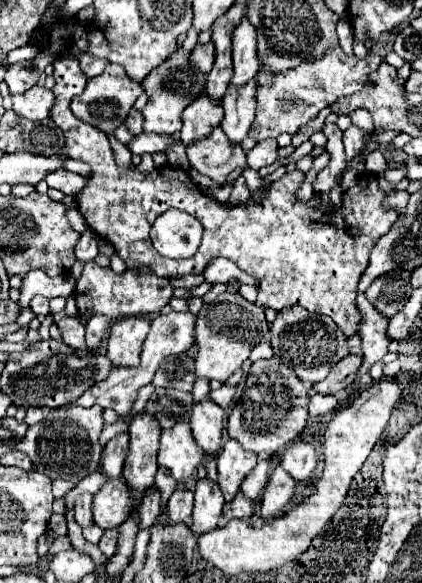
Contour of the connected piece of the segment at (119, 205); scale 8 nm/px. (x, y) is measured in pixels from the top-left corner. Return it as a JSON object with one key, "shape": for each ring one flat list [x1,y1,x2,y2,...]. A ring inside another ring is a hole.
{"shape":[[61,56,53,62,53,66,55,104,51,108,51,118,65,134,63,154,85,162,91,168,91,174,85,176,85,186,73,196,79,202,79,210,87,226,105,242,113,244,127,268,147,266,163,278,177,278,203,274,205,266,213,258,223,256,259,282,259,306,273,308,275,312,291,306,303,306,313,314,329,316,347,336,357,332,361,316,355,306,355,296,359,276,367,266,367,254,377,238,393,226,395,218,399,218,395,208,383,206,385,192,379,188,377,174,367,172,361,176,353,188,343,192,339,206,325,206,319,194,315,194,309,202,301,202,297,198,297,190,305,180,301,170,287,172,269,188,261,190,259,202,247,200,229,206,227,202,217,202,199,192,189,174,183,170,165,166,155,168,151,174,141,174,135,166,119,168,107,134,79,122,69,110,67,100,81,94,87,82,77,58],[169,208,179,208,203,224,201,246,197,254,187,260,165,258,151,246,151,226,155,218]]}

